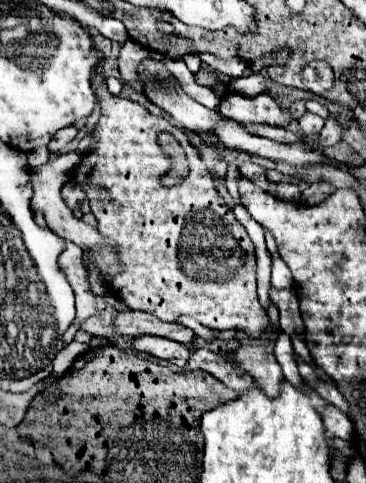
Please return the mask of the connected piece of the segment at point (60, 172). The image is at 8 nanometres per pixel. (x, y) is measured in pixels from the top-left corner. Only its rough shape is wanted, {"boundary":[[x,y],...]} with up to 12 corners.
{"boundary":[[79,151],[33,169],[33,211],[47,227],[89,251],[95,295],[109,293],[119,273],[119,245],[75,219],[61,187]]}

